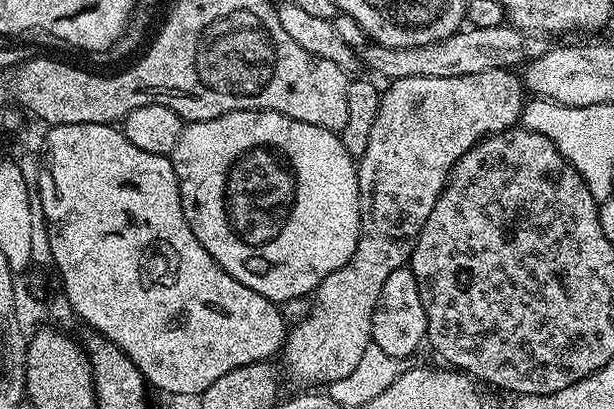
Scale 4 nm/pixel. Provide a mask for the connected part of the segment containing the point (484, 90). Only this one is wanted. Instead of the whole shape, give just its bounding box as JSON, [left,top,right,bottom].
[280,67,528,389]

